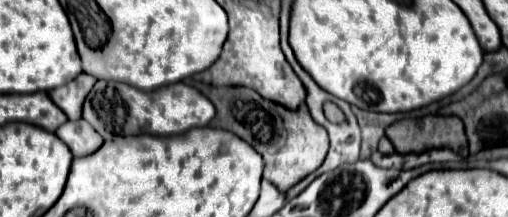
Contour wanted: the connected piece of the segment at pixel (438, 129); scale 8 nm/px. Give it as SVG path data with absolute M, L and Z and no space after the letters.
M457 116L401 120L387 128L387 138L393 142L399 154L419 154L431 148L451 148L461 152L467 146L463 122Z

